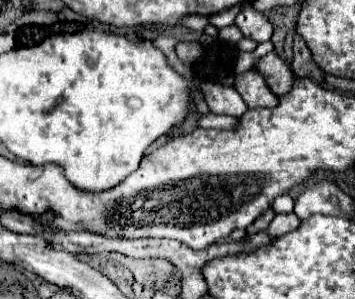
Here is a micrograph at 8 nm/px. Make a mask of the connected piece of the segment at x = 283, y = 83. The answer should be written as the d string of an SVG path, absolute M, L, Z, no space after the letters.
M270 53L266 57L262 57L258 63L256 63L256 69L264 75L270 91L280 97L284 93L290 91L292 87L292 79L294 79L294 73L290 69L290 65L280 59L276 53Z

